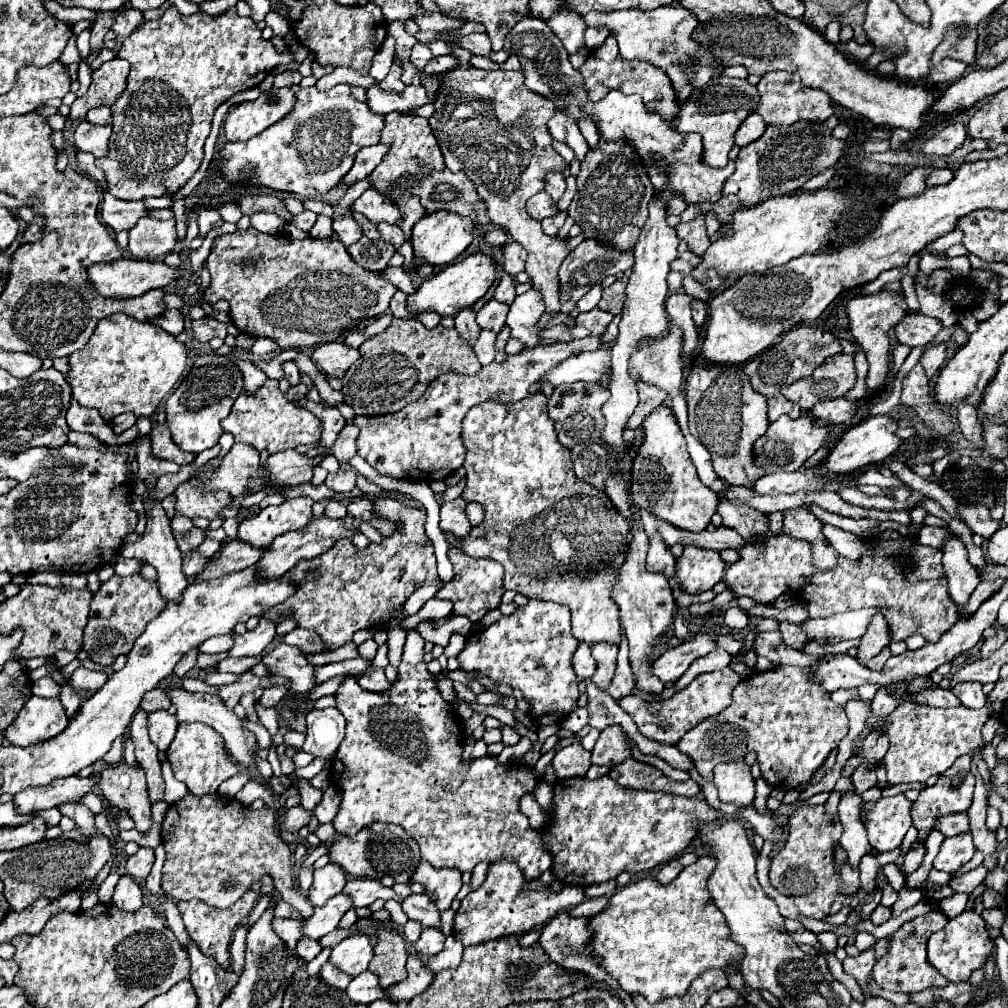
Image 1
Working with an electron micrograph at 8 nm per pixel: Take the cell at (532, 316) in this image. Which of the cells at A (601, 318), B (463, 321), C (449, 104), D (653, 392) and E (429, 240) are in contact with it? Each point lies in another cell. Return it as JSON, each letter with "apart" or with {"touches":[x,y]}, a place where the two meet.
{"A":"apart","B":"apart","C":{"touches":[541,296]},"D":"apart","E":"apart"}

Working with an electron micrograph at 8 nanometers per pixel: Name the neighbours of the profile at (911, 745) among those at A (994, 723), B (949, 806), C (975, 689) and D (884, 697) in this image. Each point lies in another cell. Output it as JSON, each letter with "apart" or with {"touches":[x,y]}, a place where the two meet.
{"A":{"touches":[981,729]},"B":{"touches":[954,762]},"C":{"touches":[973,708]},"D":{"touches":[892,710]}}

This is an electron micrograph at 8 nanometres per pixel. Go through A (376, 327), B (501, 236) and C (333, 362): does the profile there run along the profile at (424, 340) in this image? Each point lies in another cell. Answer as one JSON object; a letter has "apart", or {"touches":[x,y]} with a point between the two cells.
{"A":{"touches":[383,329]},"B":"apart","C":{"touches":[353,363]}}

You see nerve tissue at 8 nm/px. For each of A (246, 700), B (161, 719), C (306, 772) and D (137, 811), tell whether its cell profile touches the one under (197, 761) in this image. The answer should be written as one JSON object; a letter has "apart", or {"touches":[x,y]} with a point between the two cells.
{"A":"apart","B":{"touches":[173,737]},"C":"apart","D":"apart"}

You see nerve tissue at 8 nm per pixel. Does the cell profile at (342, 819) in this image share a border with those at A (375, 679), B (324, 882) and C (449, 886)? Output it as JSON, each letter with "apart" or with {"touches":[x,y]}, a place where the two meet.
{"A":{"touches":[370,690]},"B":"apart","C":{"touches":[441,867]}}

